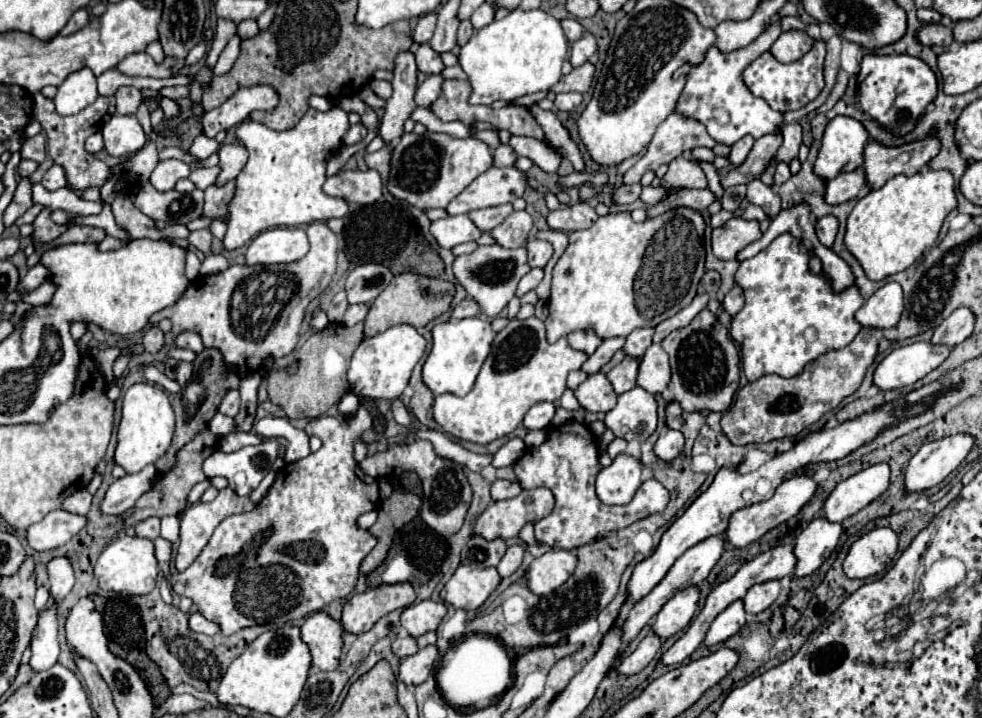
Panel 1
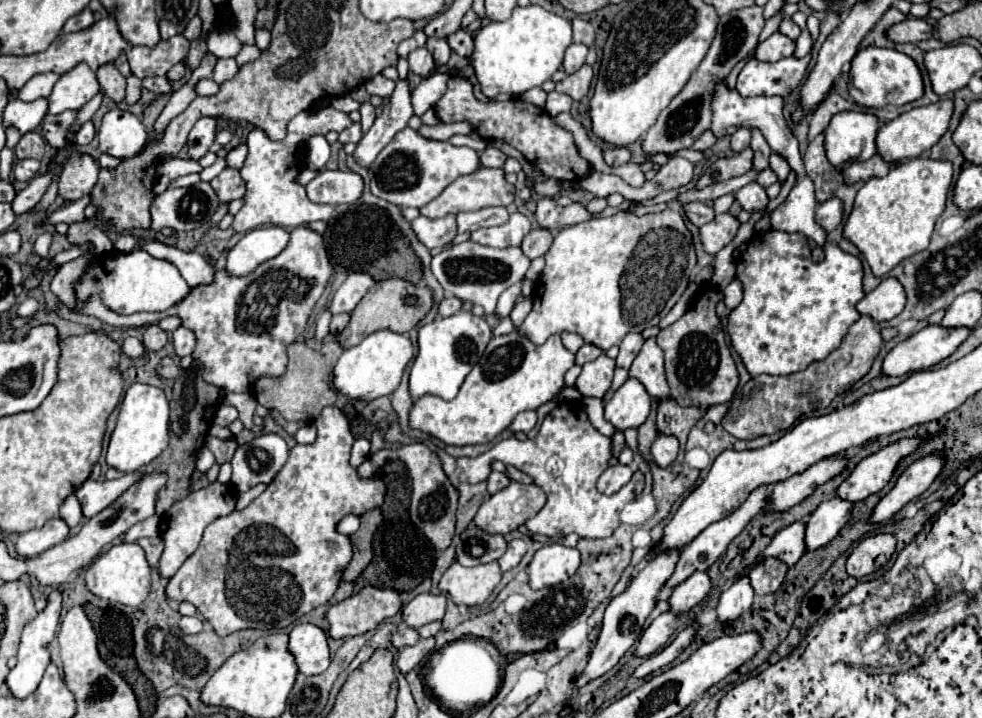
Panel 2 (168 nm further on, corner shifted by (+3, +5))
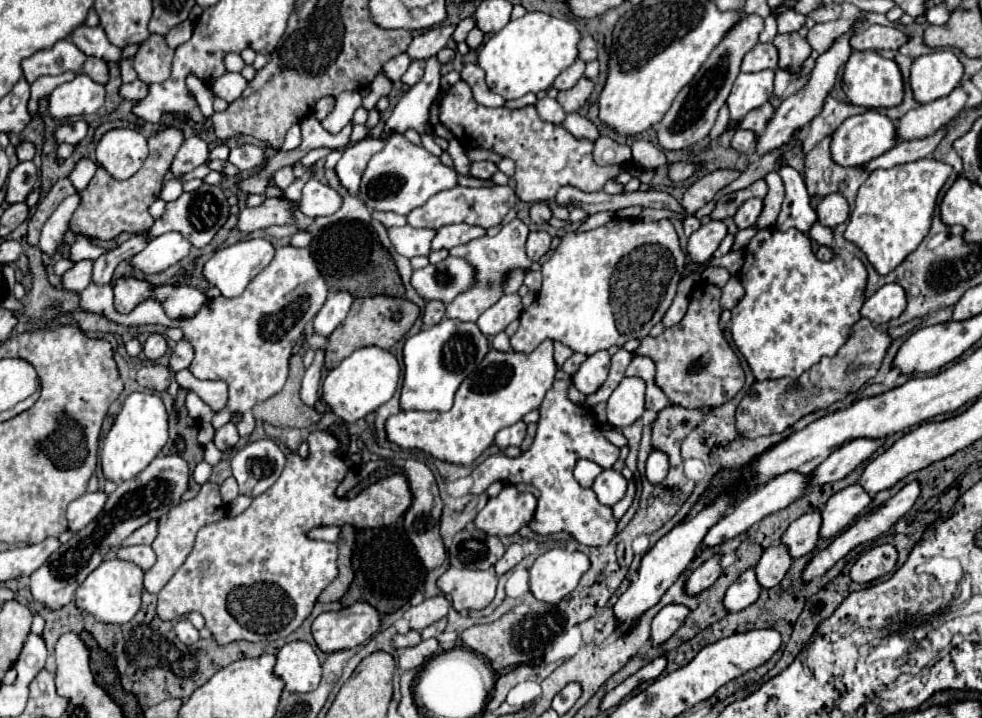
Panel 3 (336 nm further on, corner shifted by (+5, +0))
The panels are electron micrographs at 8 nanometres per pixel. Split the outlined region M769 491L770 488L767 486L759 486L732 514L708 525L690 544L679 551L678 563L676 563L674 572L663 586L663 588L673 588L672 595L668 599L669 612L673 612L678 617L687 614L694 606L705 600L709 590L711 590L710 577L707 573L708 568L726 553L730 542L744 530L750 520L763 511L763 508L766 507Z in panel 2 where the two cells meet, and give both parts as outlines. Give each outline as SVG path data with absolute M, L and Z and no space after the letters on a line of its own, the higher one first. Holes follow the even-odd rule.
M759 486L751 492L741 504L732 514L726 516L726 518L722 518L722 520L718 520L718 522L713 522L708 525L705 530L702 530L690 544L687 544L682 548L682 551L679 551L678 563L676 563L674 572L672 576L670 576L669 580L664 584L663 588L675 588L678 584L682 584L684 580L688 579L688 577L692 576L694 572L697 571L707 571L712 564L718 561L719 558L722 557L723 554L726 553L730 542L744 530L744 527L750 523L750 520L754 518L757 514L763 511L763 508L766 507L766 499L768 499L770 488L767 486Z
M697 571L678 584L668 599L670 610L676 617L687 614L694 606L705 600L711 590L710 577L707 571Z

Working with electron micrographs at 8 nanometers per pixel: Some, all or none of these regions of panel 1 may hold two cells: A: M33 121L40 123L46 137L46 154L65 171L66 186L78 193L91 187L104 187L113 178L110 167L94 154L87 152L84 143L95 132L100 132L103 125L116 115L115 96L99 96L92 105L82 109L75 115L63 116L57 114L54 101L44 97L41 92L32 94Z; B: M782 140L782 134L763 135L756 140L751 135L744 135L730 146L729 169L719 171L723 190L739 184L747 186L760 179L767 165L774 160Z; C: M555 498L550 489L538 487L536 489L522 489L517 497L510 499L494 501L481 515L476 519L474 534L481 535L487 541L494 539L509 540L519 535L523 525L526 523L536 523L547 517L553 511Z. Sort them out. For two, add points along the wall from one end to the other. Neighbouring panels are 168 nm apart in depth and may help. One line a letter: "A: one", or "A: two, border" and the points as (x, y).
A: one
B: two, border (755, 140), (745, 158), (737, 166), (729, 167)
C: one

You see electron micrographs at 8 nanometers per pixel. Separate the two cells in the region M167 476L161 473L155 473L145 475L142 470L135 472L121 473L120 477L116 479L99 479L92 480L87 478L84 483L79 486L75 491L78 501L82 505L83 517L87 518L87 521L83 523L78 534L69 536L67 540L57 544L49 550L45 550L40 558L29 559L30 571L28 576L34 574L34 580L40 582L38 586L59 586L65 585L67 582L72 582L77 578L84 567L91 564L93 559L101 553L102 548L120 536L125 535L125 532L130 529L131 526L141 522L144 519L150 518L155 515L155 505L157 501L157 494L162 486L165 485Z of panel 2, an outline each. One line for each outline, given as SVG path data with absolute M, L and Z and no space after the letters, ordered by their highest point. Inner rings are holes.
M143 471L121 473L116 479L92 480L87 478L75 491L78 501L82 505L83 517L92 518L102 512L112 502L116 501L121 494L131 488L134 483L143 478Z
M144 474L143 478L134 483L124 494L121 494L110 506L87 519L78 534L69 536L64 542L45 550L40 558L32 557L32 559L29 559L30 571L28 571L28 576L34 574L34 580L40 582L38 584L40 587L44 585L61 587L61 585L75 580L84 567L91 564L93 559L101 553L106 544L112 542L114 538L125 535L125 532L137 522L155 515L157 494L165 485L166 480L165 474Z

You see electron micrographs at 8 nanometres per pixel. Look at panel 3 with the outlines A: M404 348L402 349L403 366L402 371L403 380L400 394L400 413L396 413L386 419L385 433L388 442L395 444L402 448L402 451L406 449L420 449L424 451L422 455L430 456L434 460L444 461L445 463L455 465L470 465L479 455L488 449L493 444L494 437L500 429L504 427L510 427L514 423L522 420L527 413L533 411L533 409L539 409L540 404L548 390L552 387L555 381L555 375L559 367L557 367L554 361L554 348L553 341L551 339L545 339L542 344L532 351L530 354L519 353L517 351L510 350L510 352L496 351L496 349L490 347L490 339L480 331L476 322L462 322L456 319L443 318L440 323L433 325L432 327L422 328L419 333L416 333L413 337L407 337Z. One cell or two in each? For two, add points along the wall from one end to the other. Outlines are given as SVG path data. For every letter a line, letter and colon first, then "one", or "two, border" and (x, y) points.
A: two, border (490, 347), (473, 373), (457, 387), (452, 404), (447, 410), (401, 410)

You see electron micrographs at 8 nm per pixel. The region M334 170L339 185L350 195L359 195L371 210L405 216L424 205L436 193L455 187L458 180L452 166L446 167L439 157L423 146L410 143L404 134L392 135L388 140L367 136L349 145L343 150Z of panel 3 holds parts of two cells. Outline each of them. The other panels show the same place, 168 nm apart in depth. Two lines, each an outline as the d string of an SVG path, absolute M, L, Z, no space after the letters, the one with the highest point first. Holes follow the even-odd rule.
M404 134L392 135L382 151L372 155L362 172L357 195L374 211L409 215L424 205L430 197L457 185L458 174L451 166L442 164L439 157L423 146L410 143Z
M367 136L358 143L353 143L342 152L342 157L334 168L339 185L350 195L357 195L362 172L372 155L384 149L387 139Z

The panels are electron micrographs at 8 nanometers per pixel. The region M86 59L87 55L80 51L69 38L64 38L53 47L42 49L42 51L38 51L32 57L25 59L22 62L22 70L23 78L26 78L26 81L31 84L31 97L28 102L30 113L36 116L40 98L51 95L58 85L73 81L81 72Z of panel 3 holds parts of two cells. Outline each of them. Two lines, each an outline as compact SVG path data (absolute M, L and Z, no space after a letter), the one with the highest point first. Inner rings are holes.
M64 38L53 47L42 49L25 59L22 62L23 78L31 84L44 75L61 75L66 71L81 72L86 59L87 55L71 39Z
M66 71L65 73L61 73L61 75L44 75L36 79L34 83L31 83L31 97L28 102L28 110L30 113L36 116L40 98L51 95L52 91L58 85L73 81L78 75L79 72Z

